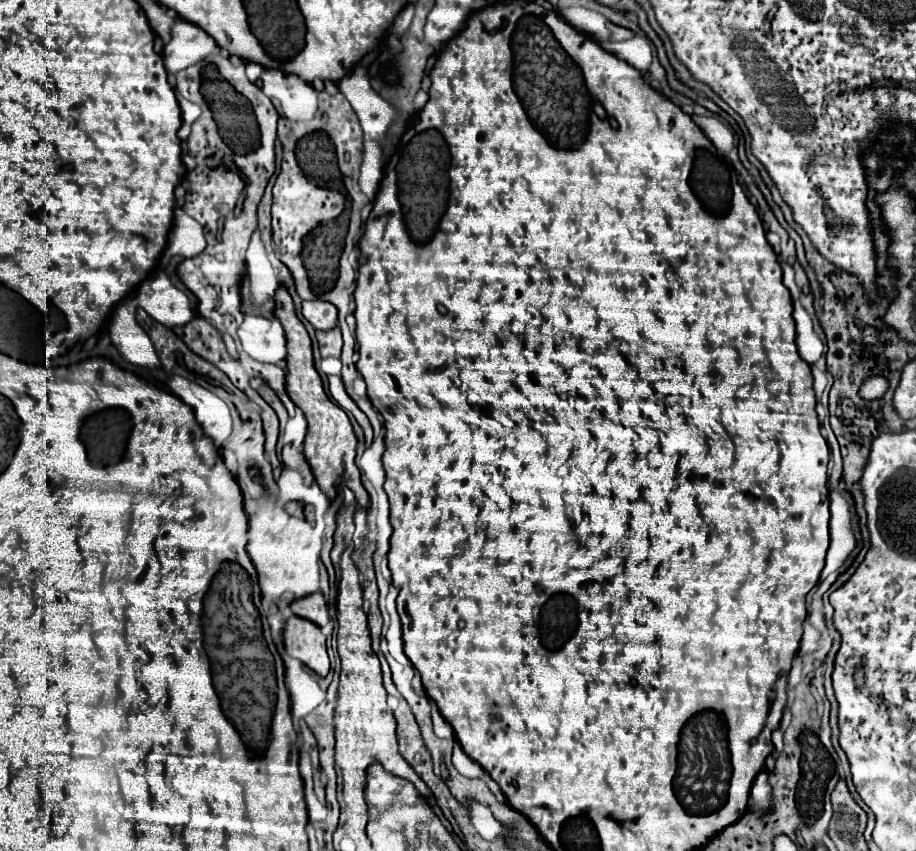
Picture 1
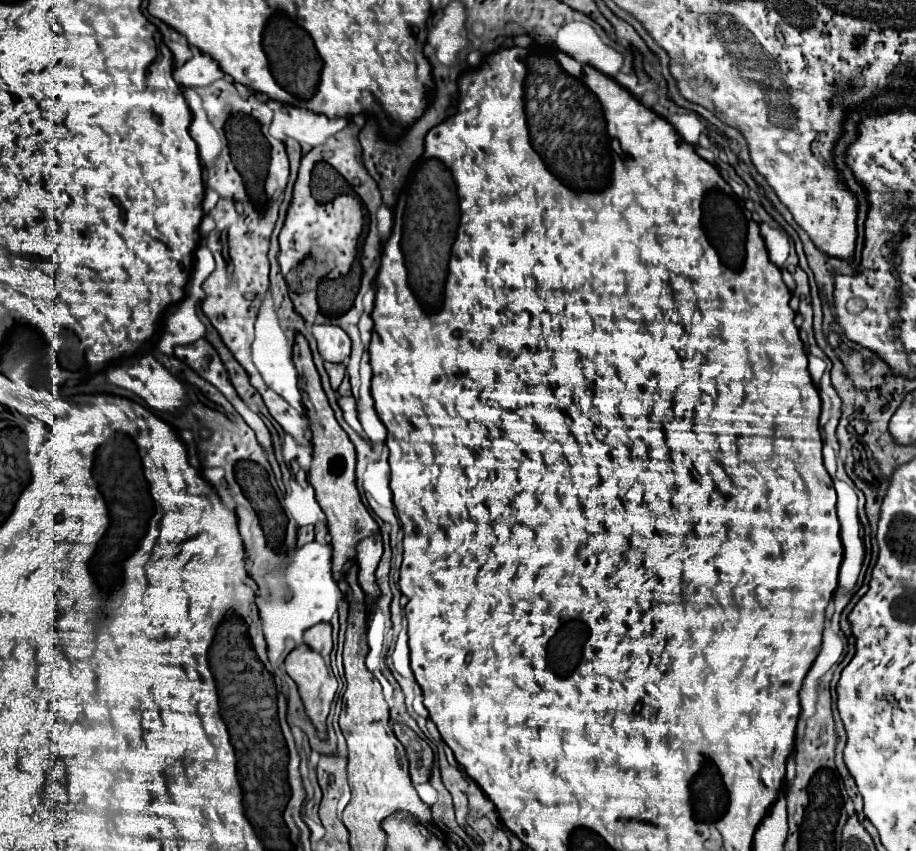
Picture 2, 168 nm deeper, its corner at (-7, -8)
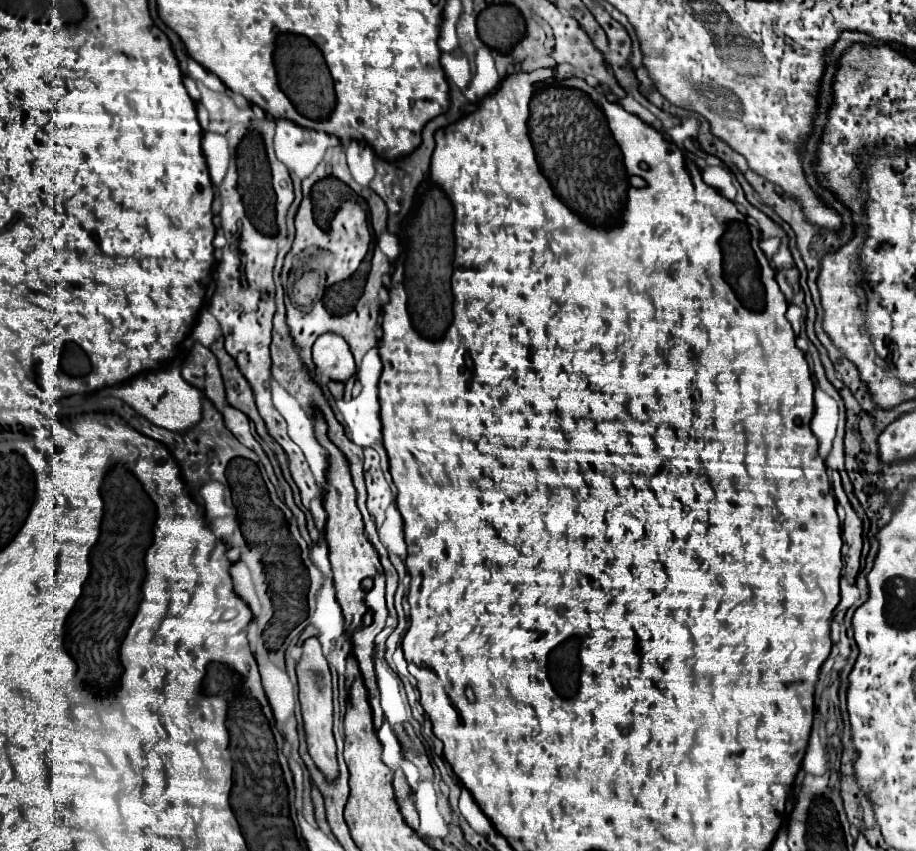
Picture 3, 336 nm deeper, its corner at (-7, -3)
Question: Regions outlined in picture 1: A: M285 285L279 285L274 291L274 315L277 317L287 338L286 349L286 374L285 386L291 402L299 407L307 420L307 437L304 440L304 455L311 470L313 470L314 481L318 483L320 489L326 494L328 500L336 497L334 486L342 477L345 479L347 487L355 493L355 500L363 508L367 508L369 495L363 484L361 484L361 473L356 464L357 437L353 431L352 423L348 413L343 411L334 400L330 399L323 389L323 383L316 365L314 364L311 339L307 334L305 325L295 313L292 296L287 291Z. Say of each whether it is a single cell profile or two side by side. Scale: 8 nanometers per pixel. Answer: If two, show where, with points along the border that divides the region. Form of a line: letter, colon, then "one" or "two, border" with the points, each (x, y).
A: one

